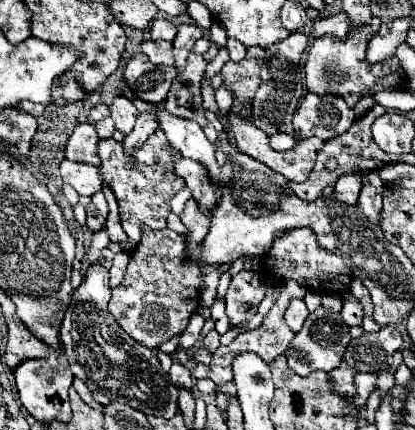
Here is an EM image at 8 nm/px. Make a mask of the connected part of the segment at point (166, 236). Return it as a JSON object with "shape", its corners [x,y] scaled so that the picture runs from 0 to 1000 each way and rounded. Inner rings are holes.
{"shape":[[[342,523],[342,556],[313,588],[299,653],[289,667],[270,672],[260,723],[318,788],[357,812],[371,812],[439,774],[458,733],[482,709],[487,635],[477,616],[443,607],[443,560],[448,551],[419,542],[414,533],[371,537]]]}

